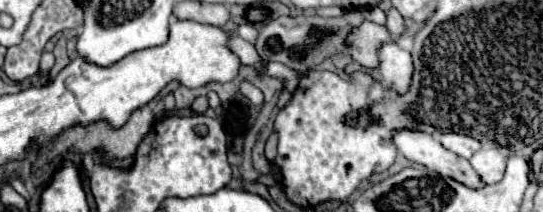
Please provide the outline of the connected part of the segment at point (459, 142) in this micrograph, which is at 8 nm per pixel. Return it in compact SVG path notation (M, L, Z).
M454 132L442 134L442 136L440 136L440 142L442 142L444 148L452 150L454 154L458 154L458 156L462 156L462 158L470 158L474 152L480 150L480 142L478 142L478 140L474 140L474 138L470 138L470 136L454 134Z

